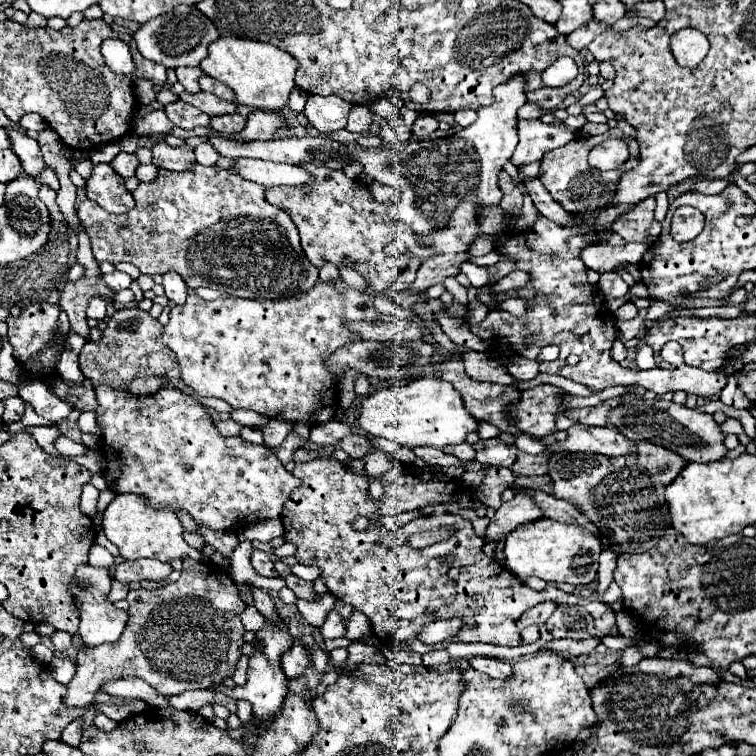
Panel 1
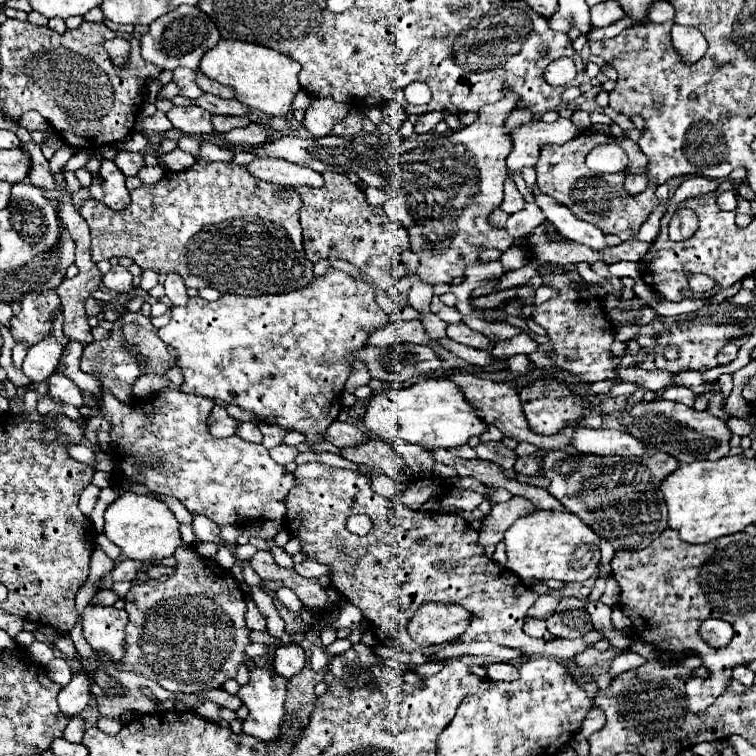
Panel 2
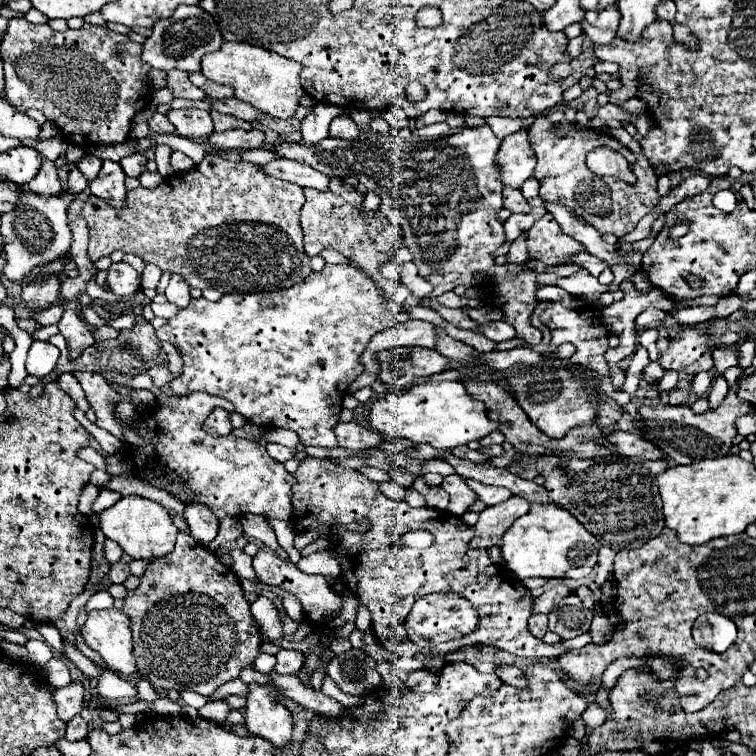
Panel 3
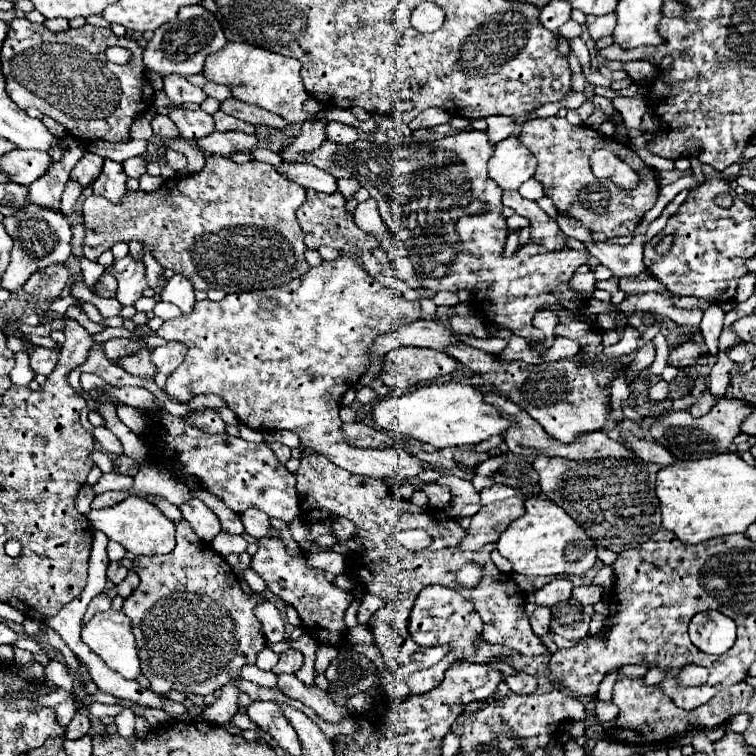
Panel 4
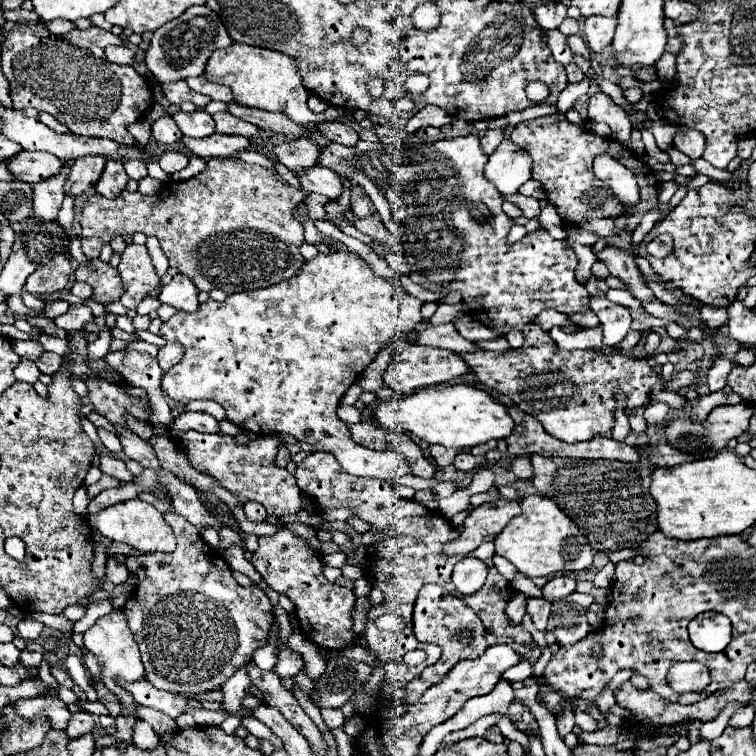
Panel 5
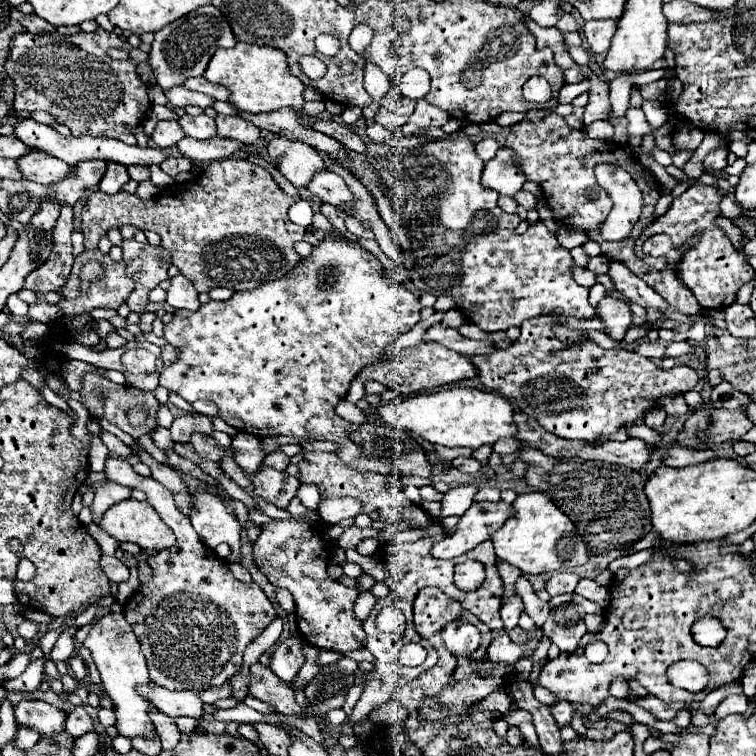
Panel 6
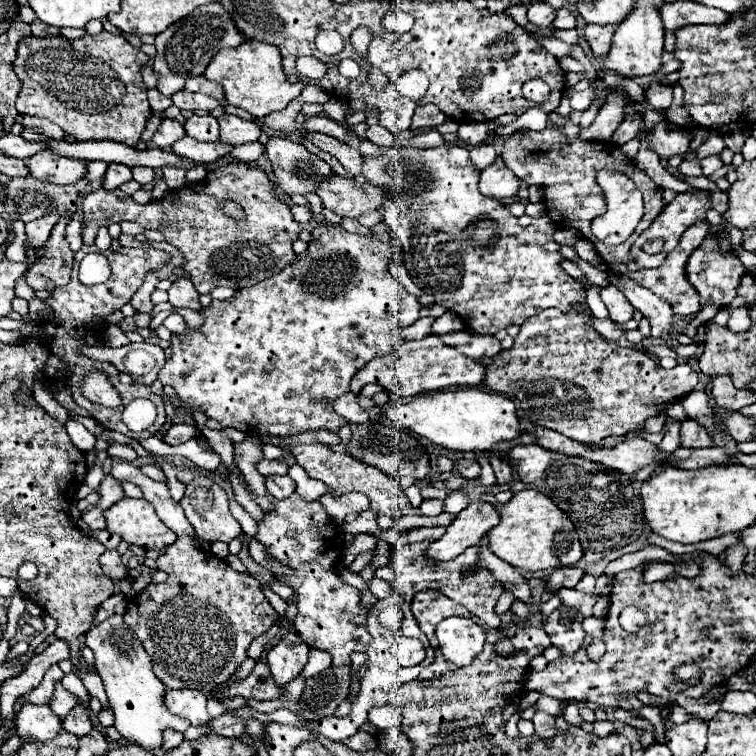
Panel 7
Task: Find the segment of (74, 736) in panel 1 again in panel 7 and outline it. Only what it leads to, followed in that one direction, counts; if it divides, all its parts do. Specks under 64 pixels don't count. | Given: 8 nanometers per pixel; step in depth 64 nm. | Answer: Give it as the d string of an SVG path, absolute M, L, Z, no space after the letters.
M76 704L68 716L62 720L62 728L66 732L72 732L76 736L86 736L90 730L92 730L92 722L90 722L90 716L88 716L88 710L80 704Z

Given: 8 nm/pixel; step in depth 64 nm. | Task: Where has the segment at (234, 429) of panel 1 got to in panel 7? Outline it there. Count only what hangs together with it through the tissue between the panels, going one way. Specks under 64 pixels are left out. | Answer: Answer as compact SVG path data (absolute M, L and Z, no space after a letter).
M174 424L168 432L166 432L166 436L162 438L166 444L170 444L170 446L178 446L178 444L184 444L184 442L188 442L190 438L194 438L196 436L196 428L194 426L190 426L190 424Z

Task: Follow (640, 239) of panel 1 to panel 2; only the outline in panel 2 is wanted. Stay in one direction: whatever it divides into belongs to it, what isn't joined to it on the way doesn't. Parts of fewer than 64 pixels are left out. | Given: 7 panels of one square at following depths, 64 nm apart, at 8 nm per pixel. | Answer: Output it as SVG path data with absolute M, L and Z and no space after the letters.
M580 132L576 138L572 138L570 142L558 146L558 144L544 144L540 148L540 158L536 164L536 176L538 176L538 188L540 192L552 196L556 202L568 206L578 218L594 224L596 228L600 228L604 234L617 235L622 241L632 240L638 231L638 226L634 228L634 224L630 226L628 222L644 222L646 216L654 210L654 206L658 204L656 198L656 184L648 184L644 192L630 196L624 190L624 184L616 184L616 178L622 178L620 174L600 174L594 176L586 164L584 158L588 154L588 150L592 150L594 146L602 144L602 142L616 142L618 146L622 146L628 152L630 164L628 164L628 172L630 174L646 174L646 166L648 160L646 156L640 152L638 144L634 140L616 140L612 136L604 136L604 134L596 134L596 132Z

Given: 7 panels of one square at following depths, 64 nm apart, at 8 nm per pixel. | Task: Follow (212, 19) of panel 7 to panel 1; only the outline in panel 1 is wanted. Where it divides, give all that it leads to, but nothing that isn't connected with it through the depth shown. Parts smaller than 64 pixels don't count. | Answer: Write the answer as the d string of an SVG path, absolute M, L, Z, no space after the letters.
M176 6L172 12L164 16L156 16L148 24L142 24L140 30L134 34L138 50L144 58L162 64L164 68L178 68L178 66L198 66L200 60L208 54L206 48L218 40L218 30L208 16L204 16L196 6Z

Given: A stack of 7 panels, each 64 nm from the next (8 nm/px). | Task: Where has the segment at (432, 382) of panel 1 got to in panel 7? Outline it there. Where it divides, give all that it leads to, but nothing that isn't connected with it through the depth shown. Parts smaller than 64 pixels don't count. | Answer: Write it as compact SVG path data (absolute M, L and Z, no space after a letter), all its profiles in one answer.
M480 388L446 390L414 398L410 402L390 406L386 414L394 424L408 428L452 452L490 452L498 442L510 442L522 436L514 402L504 394L484 392Z

